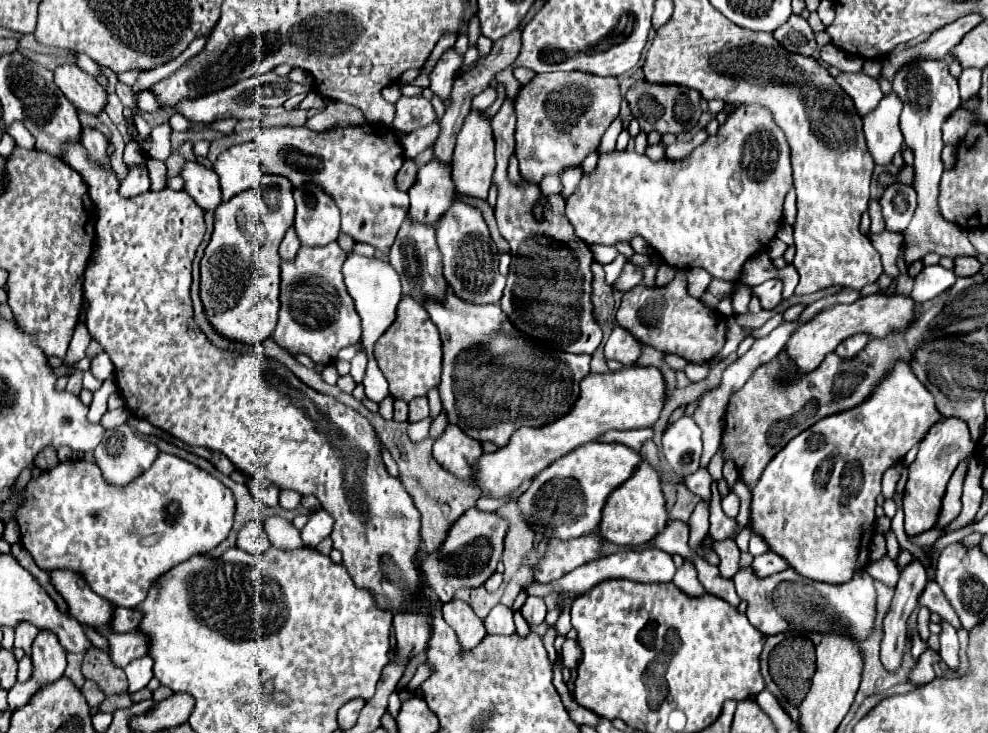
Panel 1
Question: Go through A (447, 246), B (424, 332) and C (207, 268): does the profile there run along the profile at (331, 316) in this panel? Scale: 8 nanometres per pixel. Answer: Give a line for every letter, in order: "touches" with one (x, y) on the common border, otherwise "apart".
A: apart
B: apart
C: touches (278, 298)

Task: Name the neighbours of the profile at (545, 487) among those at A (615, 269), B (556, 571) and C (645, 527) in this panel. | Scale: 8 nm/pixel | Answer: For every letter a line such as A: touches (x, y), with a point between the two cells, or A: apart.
A: apart
B: touches (570, 539)
C: touches (614, 490)

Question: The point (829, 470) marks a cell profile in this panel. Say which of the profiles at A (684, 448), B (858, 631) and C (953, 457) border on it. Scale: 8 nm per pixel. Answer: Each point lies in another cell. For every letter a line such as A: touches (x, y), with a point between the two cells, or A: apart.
A: apart
B: touches (823, 581)
C: touches (928, 431)

